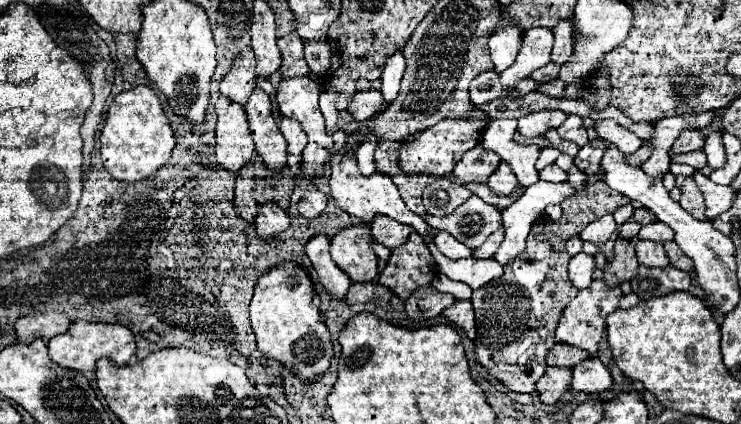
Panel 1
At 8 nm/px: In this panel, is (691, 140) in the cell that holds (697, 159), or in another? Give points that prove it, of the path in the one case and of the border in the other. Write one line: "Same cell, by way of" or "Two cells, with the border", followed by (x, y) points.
Two cells, with the border (671, 150), (677, 154), (688, 154), (694, 151), (704, 150)

